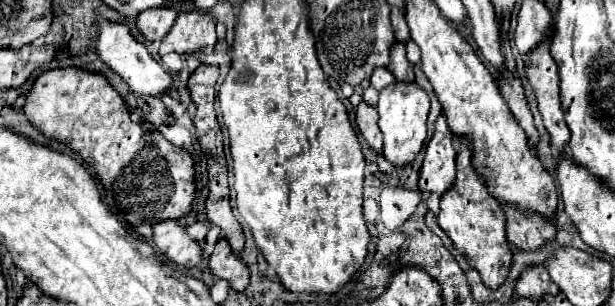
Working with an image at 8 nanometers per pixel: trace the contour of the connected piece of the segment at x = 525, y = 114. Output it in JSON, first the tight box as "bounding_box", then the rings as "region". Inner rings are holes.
{"bounding_box":[499,70,539,150],"region":[[[505,70],[505,74],[499,72],[499,90],[501,90],[501,96],[503,100],[509,104],[513,116],[517,118],[519,126],[527,132],[527,138],[529,138],[529,146],[533,150],[537,150],[537,144],[539,144],[539,132],[533,124],[533,116],[531,116],[531,110],[527,106],[527,100],[525,100],[525,94],[523,94],[523,88],[521,88],[521,82],[517,82],[517,78]]]}

